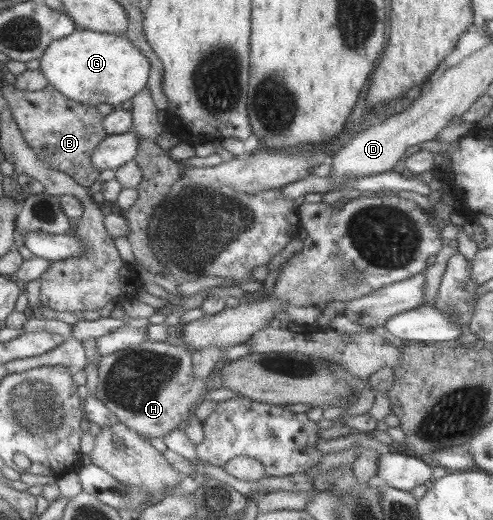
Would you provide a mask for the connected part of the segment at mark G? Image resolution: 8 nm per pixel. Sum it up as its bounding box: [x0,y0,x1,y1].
[39,28,151,107]

